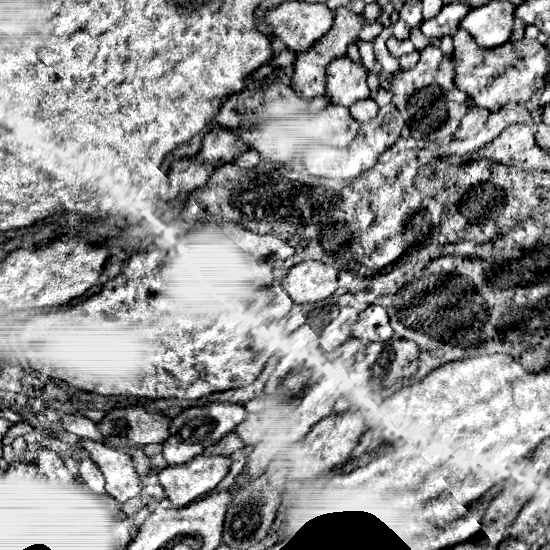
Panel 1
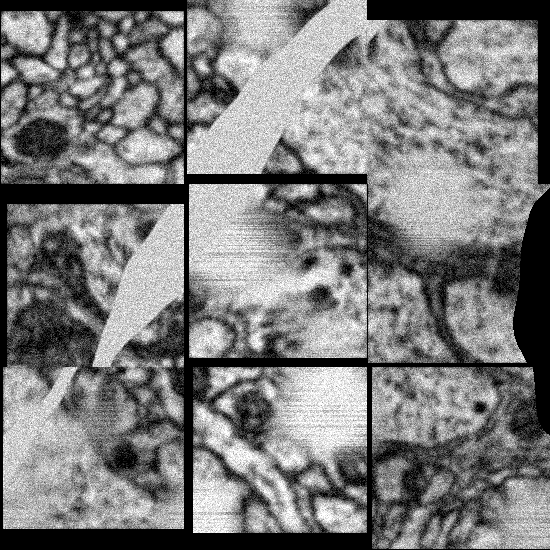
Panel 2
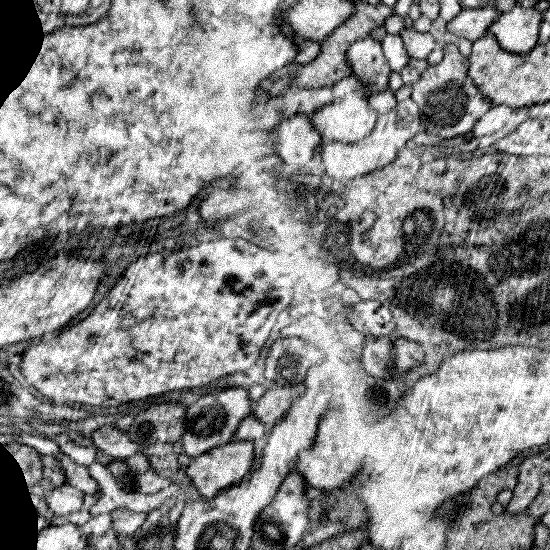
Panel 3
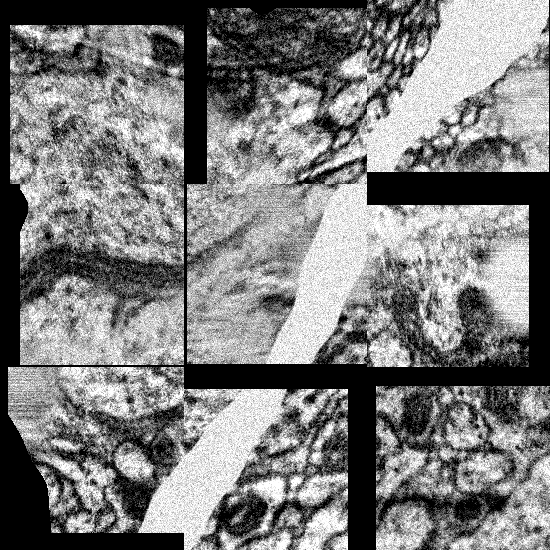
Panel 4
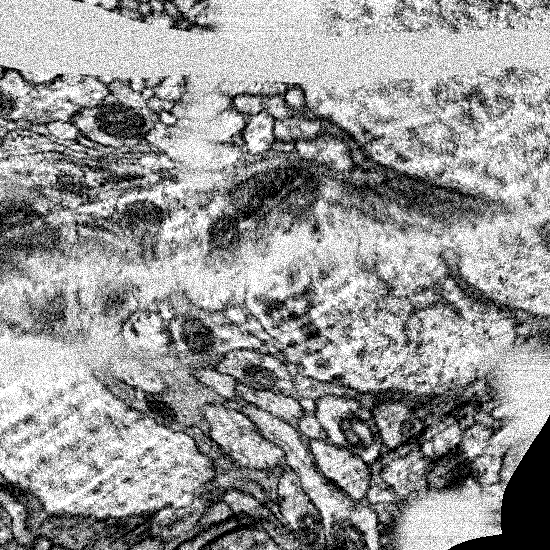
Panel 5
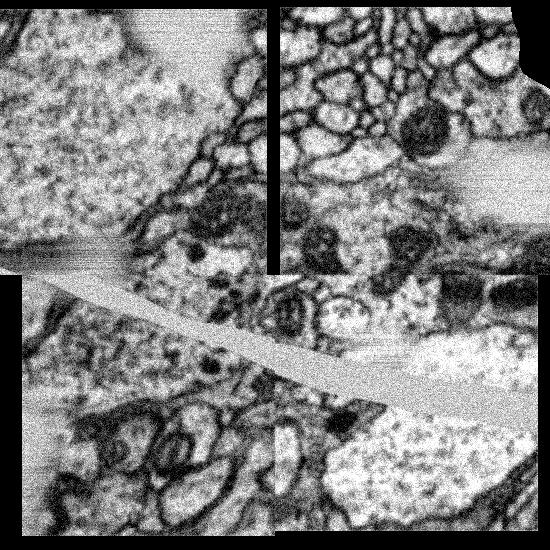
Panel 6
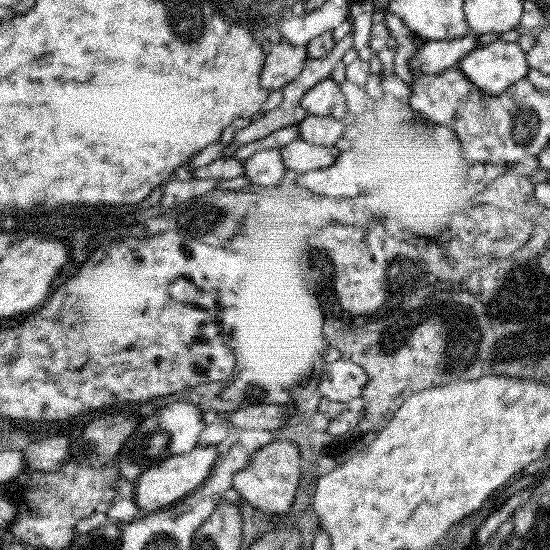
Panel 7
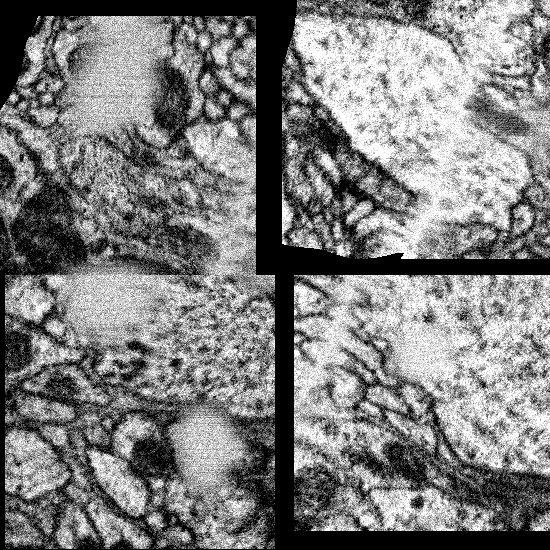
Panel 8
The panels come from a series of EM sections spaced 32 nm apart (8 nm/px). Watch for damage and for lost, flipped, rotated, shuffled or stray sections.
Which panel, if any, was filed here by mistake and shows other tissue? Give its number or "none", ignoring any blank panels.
none

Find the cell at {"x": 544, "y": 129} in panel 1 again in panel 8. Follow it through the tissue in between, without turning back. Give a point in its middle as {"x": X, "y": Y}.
{"x": 46, "y": 117}

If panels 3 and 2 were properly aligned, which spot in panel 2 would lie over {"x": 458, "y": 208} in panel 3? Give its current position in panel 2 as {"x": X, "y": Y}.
{"x": 13, "y": 239}

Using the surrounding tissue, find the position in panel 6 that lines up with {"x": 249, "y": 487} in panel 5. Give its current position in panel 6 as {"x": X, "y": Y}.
{"x": 275, "y": 515}

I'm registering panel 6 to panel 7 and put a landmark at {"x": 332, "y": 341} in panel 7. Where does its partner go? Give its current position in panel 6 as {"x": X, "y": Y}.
{"x": 320, "y": 280}

